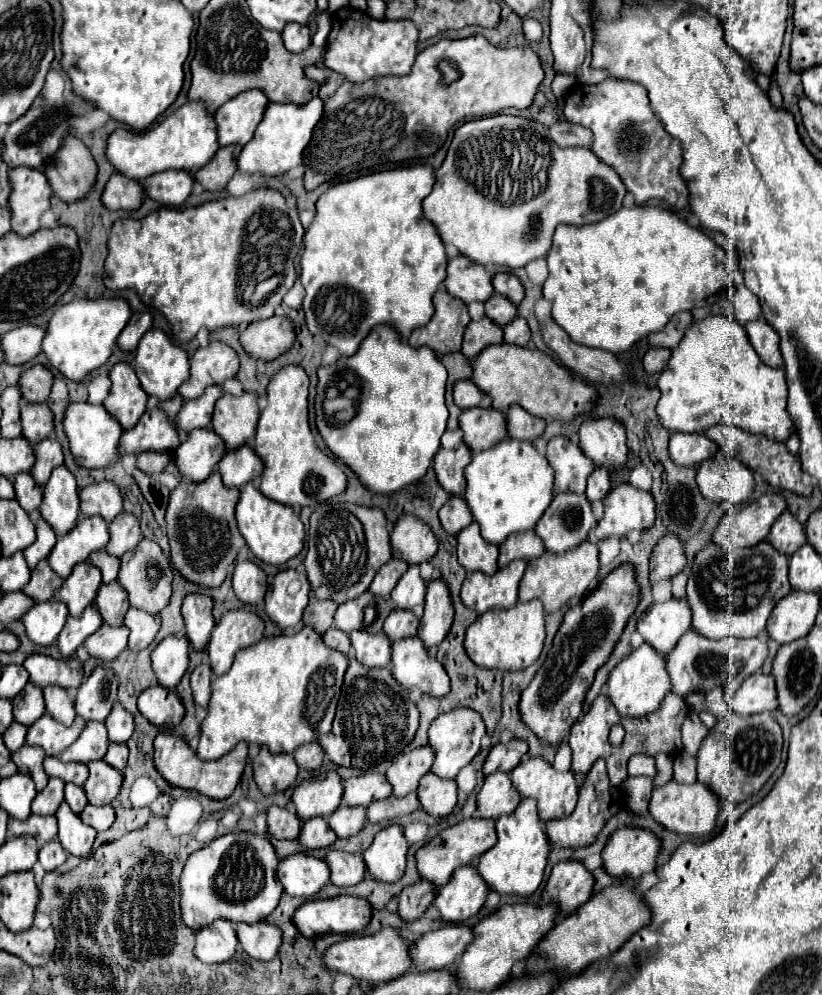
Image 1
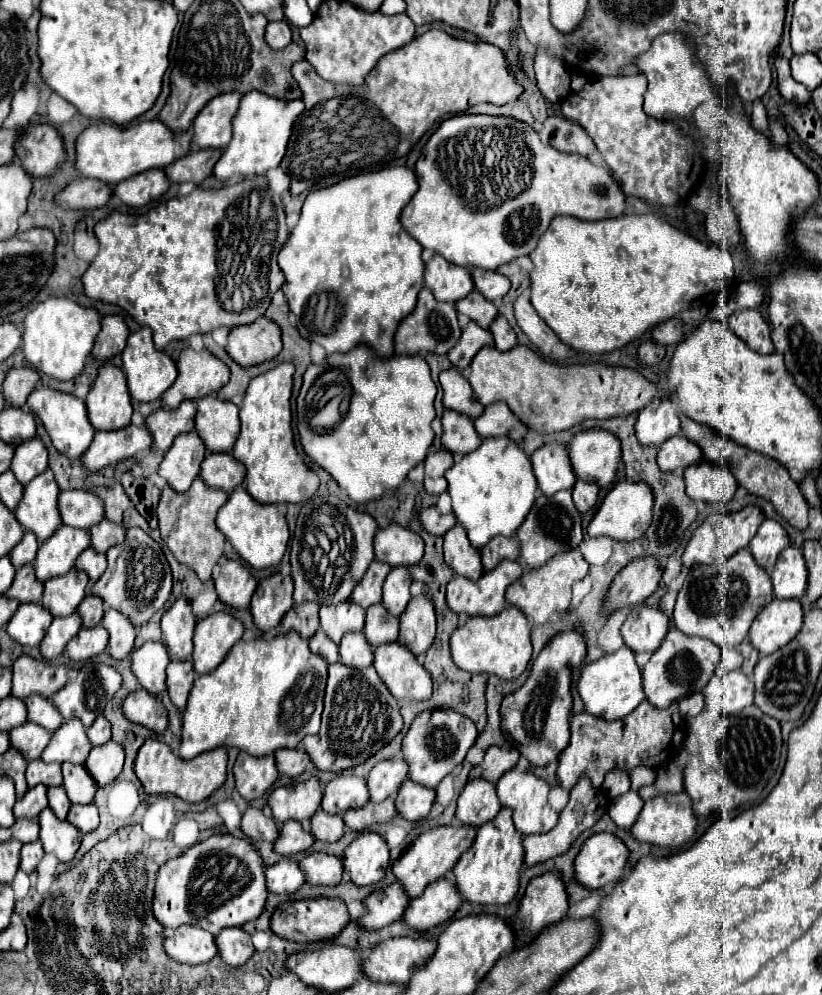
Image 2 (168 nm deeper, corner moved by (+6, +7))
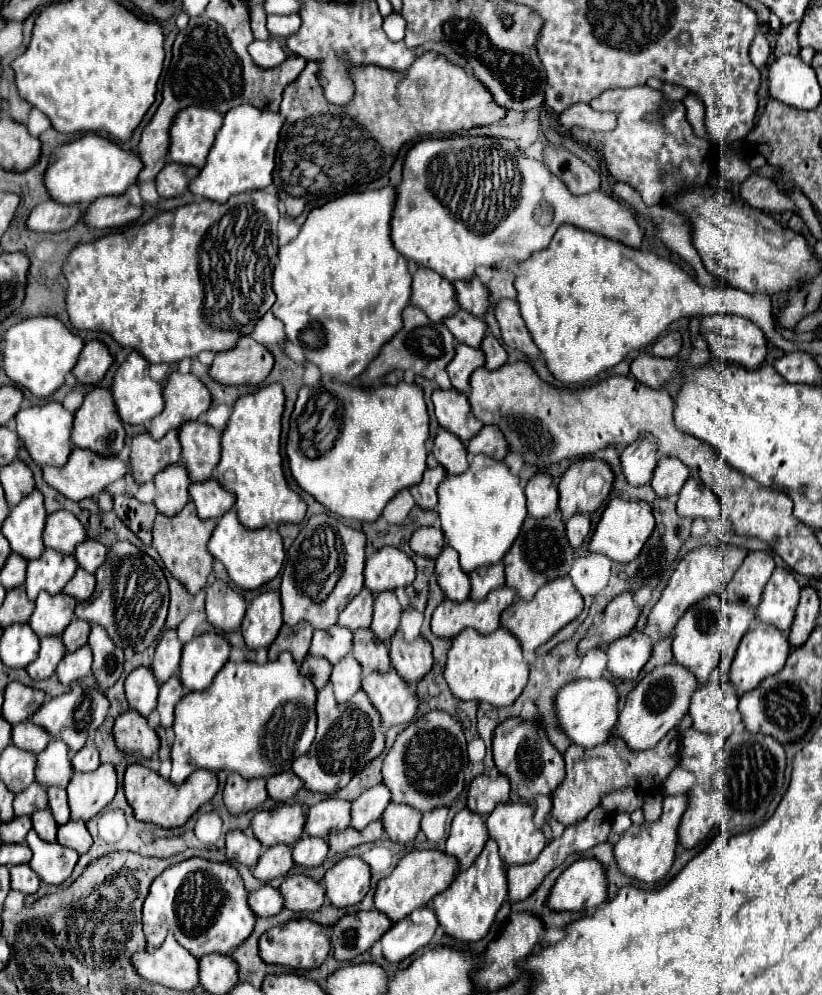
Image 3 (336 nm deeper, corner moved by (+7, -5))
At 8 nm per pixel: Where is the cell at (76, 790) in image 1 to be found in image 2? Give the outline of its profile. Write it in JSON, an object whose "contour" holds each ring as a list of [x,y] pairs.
{"contour":[[[51,787],[47,791],[47,795],[49,795],[49,809],[53,809],[57,819],[63,821],[67,817],[67,813],[69,813],[69,807],[71,807],[65,789],[63,787]]]}

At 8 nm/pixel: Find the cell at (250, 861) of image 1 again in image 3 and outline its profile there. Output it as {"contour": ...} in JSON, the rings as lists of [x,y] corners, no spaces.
{"contour":[[[192,857],[168,867],[150,885],[142,925],[148,949],[160,947],[166,935],[172,933],[180,945],[200,959],[208,953],[232,953],[254,931],[256,913],[248,905],[244,879],[232,863]]]}

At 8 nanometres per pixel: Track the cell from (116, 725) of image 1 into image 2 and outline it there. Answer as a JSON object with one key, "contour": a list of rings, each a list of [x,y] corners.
{"contour":[[[103,715],[97,717],[95,723],[87,729],[87,737],[93,747],[99,747],[99,745],[105,745],[107,741],[111,741],[111,725],[105,721]]]}

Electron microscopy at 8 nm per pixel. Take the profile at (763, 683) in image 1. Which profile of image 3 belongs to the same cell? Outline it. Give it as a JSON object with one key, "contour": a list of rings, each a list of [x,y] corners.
{"contour":[[[708,681],[696,689],[690,701],[694,729],[702,733],[730,735],[734,727],[742,723],[738,711],[738,693],[730,685]]]}

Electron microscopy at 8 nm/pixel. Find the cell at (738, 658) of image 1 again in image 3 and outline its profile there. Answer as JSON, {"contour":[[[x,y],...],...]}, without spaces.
{"contour":[[[676,661],[652,669],[628,693],[626,705],[620,711],[620,725],[616,725],[612,735],[624,737],[626,745],[634,751],[642,751],[642,749],[656,745],[688,713],[690,697],[696,689],[698,689],[698,681],[694,673],[690,673],[686,667],[678,665]]]}

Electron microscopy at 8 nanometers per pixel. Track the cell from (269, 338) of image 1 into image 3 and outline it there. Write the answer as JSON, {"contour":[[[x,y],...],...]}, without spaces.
{"contour":[[[248,335],[240,337],[234,349],[216,353],[210,375],[222,385],[260,385],[272,365],[274,355]]]}

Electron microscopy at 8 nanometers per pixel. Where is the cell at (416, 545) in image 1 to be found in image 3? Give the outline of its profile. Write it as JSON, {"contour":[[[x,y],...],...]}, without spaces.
{"contour":[[[382,547],[366,561],[364,585],[372,589],[374,595],[382,591],[392,591],[398,587],[408,587],[416,577],[416,565],[410,555],[396,547]]]}

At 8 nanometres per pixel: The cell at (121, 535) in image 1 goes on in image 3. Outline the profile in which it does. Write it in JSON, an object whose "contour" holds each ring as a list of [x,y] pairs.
{"contour":[[[86,539],[84,543],[80,543],[74,551],[76,555],[76,561],[82,569],[94,573],[104,561],[106,561],[106,555],[108,555],[108,547],[102,545],[100,541],[94,541],[94,539]]]}

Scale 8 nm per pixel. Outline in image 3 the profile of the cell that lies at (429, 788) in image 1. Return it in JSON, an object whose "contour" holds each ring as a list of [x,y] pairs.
{"contour":[[[390,803],[382,813],[384,831],[392,841],[398,841],[398,843],[414,841],[414,837],[420,831],[420,821],[422,821],[422,813],[412,809],[412,805]]]}

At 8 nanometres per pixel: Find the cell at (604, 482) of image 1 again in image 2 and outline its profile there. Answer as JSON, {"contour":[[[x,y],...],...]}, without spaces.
{"contour":[[[577,481],[573,487],[573,503],[577,505],[579,513],[589,511],[595,503],[597,503],[597,493],[599,487],[593,483],[585,483],[585,481]]]}

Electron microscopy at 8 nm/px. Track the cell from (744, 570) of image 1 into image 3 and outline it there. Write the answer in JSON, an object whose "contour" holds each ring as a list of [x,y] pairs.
{"contour":[[[712,593],[696,601],[674,627],[672,653],[676,663],[696,673],[698,683],[706,683],[710,673],[720,665],[722,655],[726,655],[728,661],[734,659],[738,643],[742,641],[744,633],[750,629],[754,617],[756,617],[756,609],[748,607],[746,603],[740,605],[738,601],[728,601],[726,593]]]}

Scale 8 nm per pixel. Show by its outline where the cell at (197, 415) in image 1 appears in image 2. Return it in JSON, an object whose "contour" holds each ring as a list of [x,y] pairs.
{"contour":[[[183,401],[175,411],[157,409],[145,419],[145,427],[153,437],[153,449],[167,451],[173,439],[181,433],[193,431],[195,401]]]}

